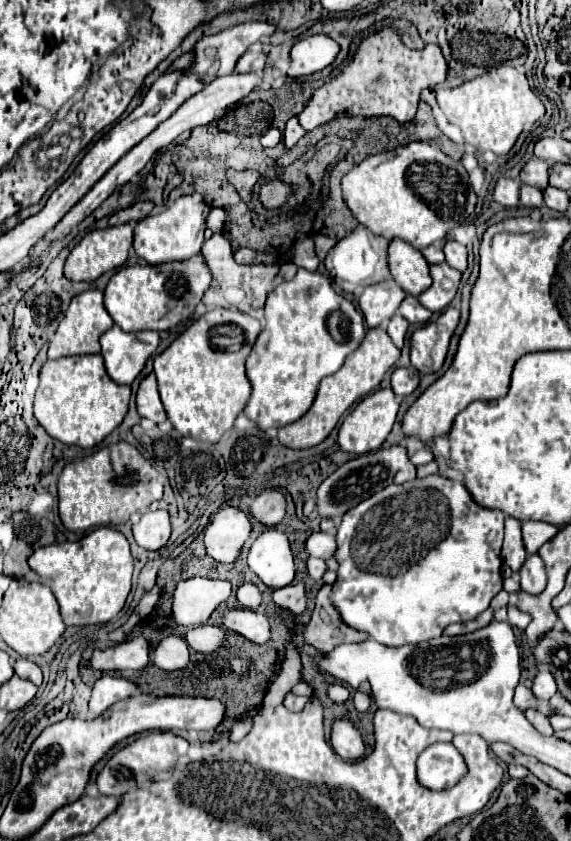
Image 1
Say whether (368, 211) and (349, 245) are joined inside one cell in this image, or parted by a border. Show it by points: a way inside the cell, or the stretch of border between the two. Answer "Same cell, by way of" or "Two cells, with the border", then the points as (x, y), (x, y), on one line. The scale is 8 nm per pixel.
Two cells, with the border (359, 224), (363, 224), (366, 228), (368, 228), (370, 232), (373, 232), (376, 236), (381, 236), (384, 238)

